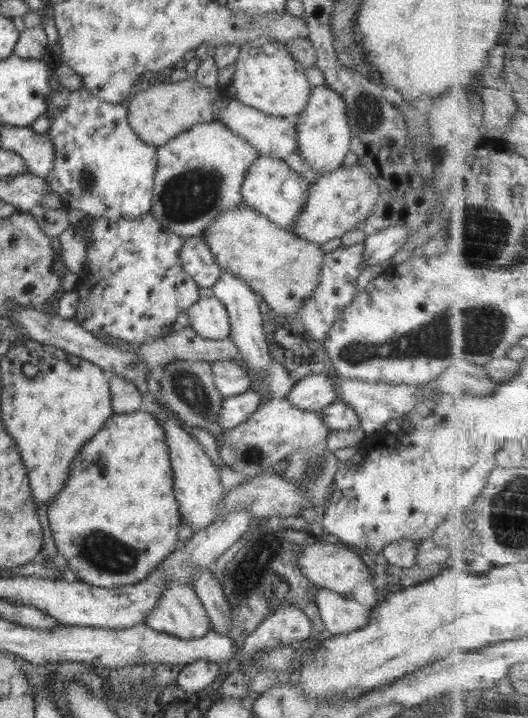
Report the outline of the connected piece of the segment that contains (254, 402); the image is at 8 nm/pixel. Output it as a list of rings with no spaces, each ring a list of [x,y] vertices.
[[[252,389],[242,394],[224,397],[222,408],[218,412],[218,425],[228,430],[238,427],[238,424],[246,422],[260,406],[262,397]]]

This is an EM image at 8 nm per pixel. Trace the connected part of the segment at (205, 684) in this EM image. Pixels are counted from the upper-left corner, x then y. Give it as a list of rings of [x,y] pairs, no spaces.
[[[196,660],[192,664],[186,664],[178,673],[175,687],[179,687],[189,693],[208,688],[220,674],[219,668],[218,663],[206,660]]]

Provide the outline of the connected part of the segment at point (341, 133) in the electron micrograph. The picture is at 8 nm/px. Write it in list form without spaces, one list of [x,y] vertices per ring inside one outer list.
[[[319,85],[311,90],[307,105],[295,123],[298,153],[319,174],[326,175],[340,167],[349,151],[351,138],[345,106],[344,99],[335,90]]]

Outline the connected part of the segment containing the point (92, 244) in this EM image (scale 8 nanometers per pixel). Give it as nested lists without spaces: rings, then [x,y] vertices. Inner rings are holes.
[[[151,213],[113,221],[103,217],[87,217],[84,223],[87,242],[86,260],[82,272],[90,278],[120,278],[110,282],[76,281],[78,297],[75,321],[94,334],[105,334],[139,346],[155,341],[166,326],[174,325],[180,312],[198,299],[199,286],[182,268],[180,260],[184,238],[160,224]]]

